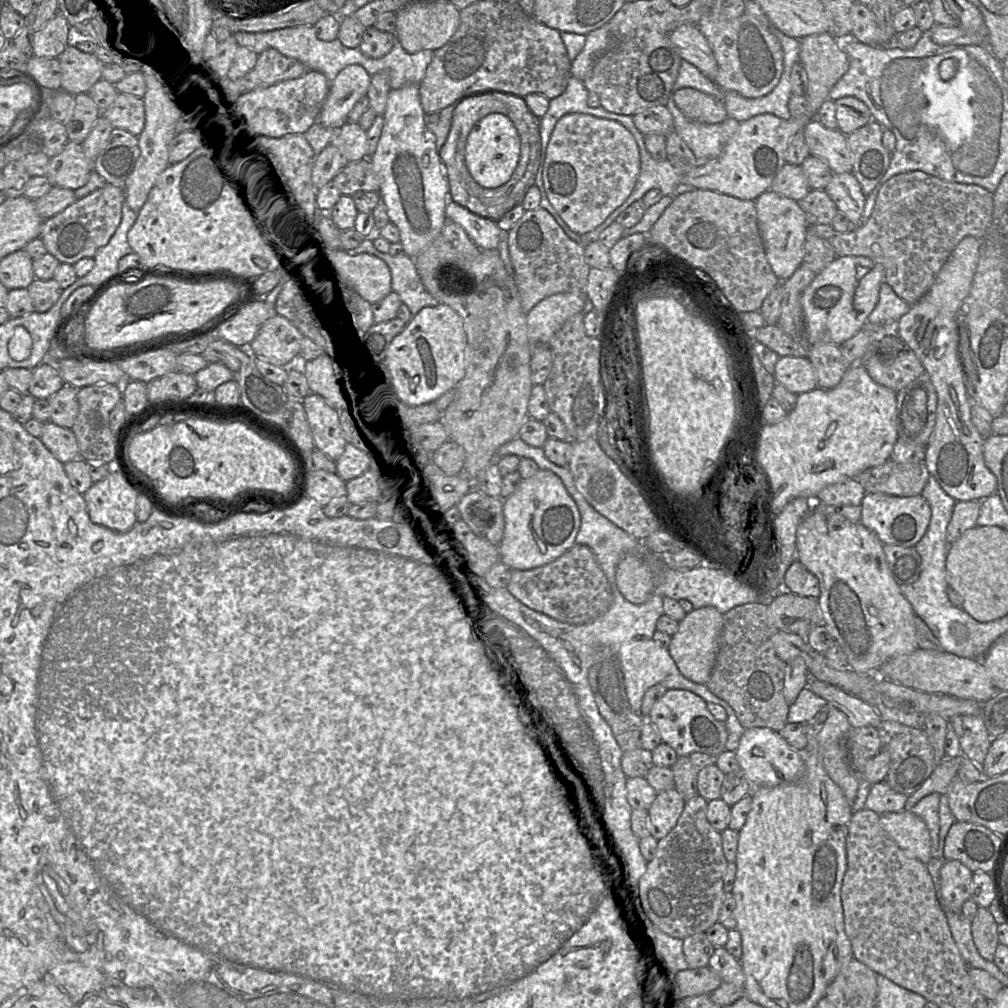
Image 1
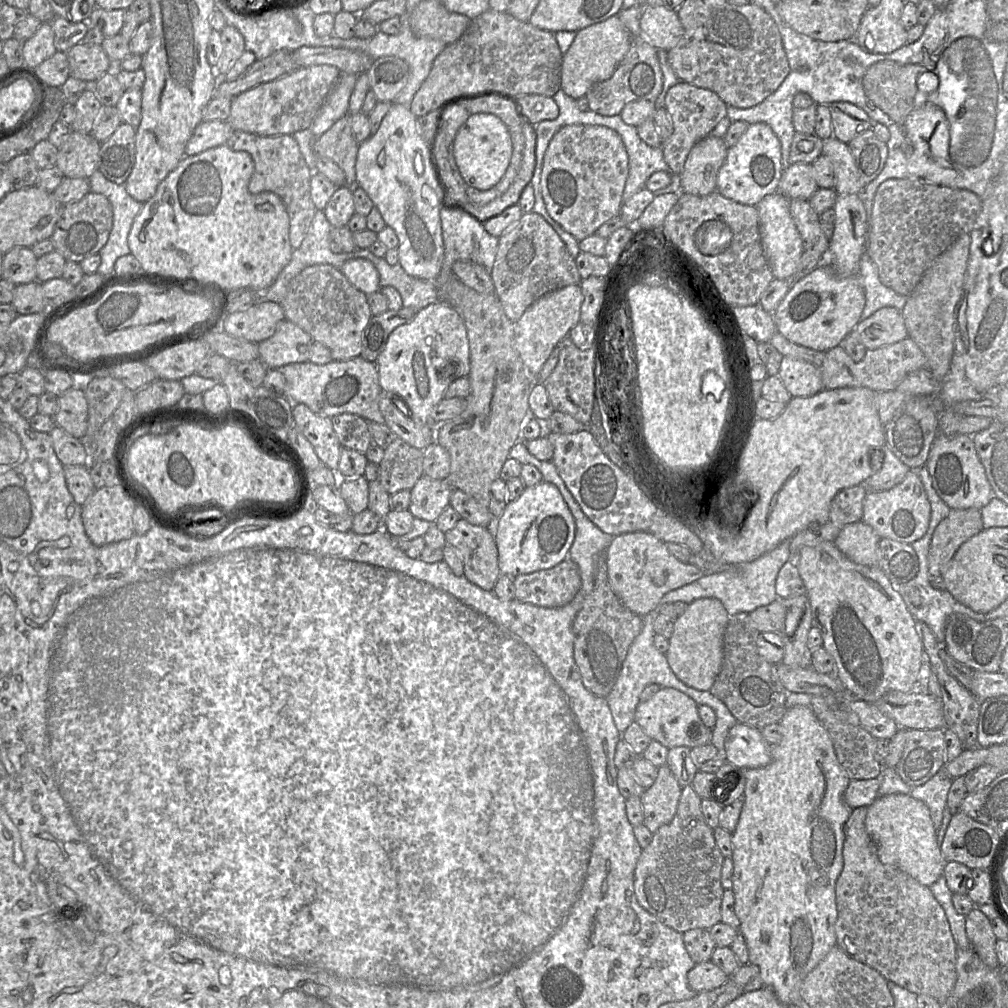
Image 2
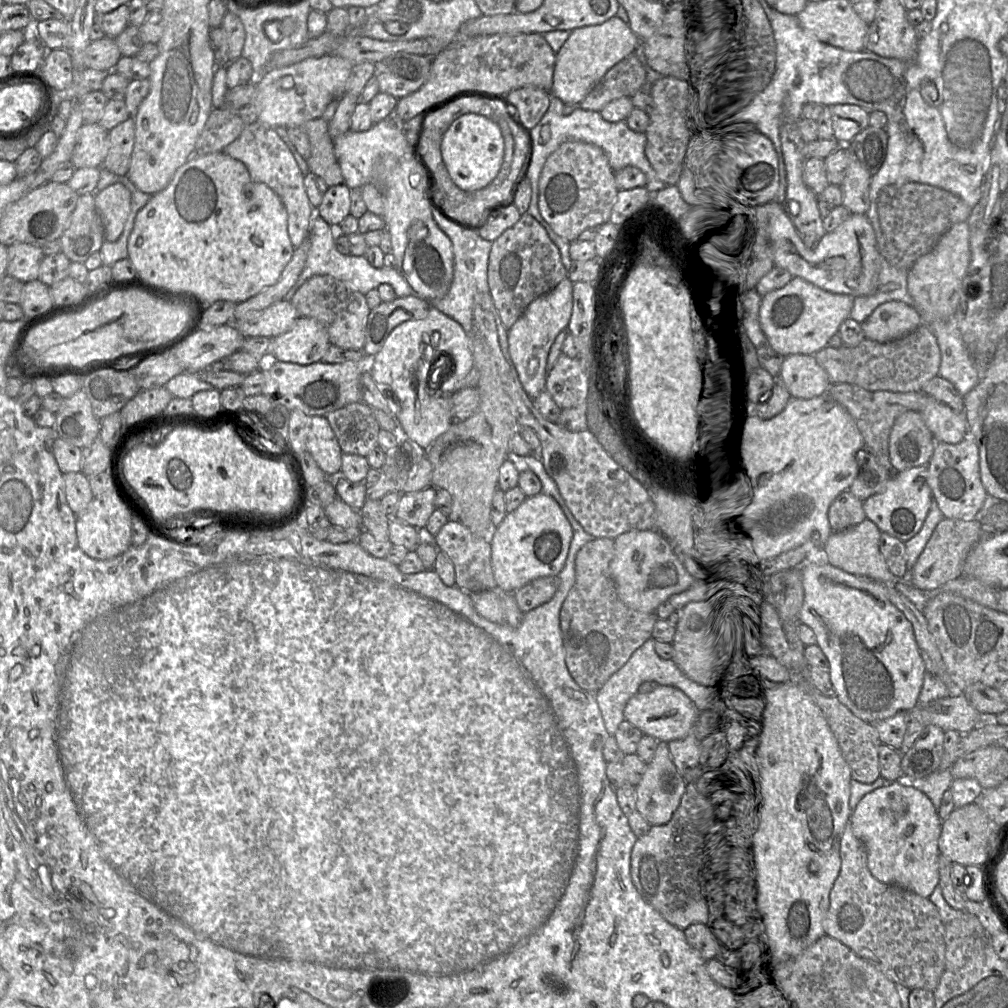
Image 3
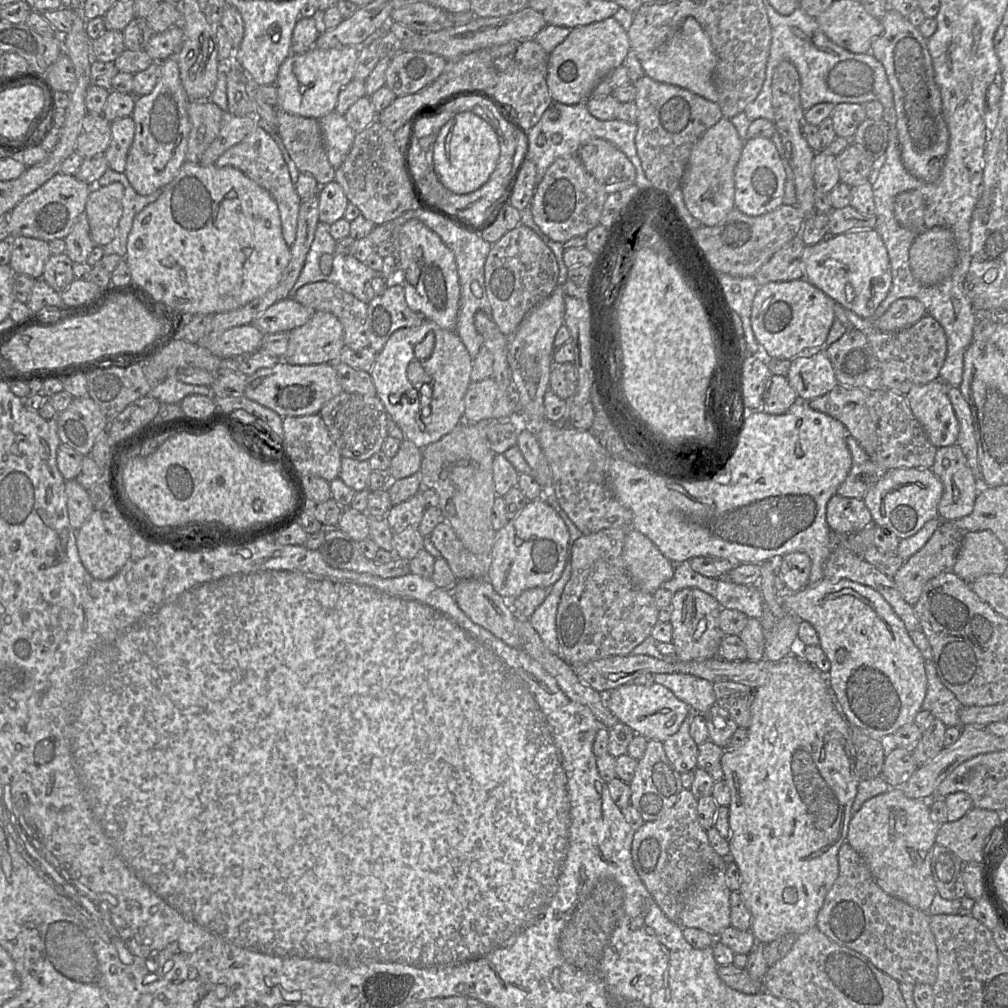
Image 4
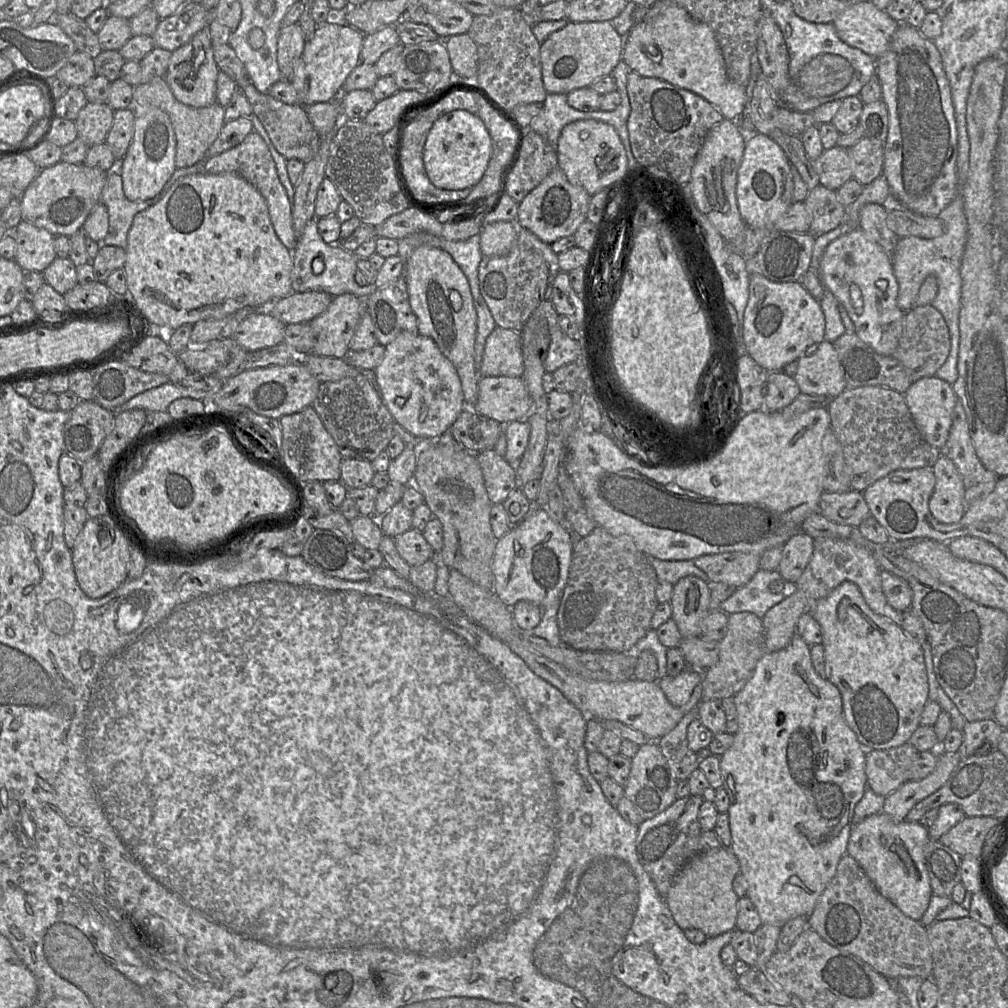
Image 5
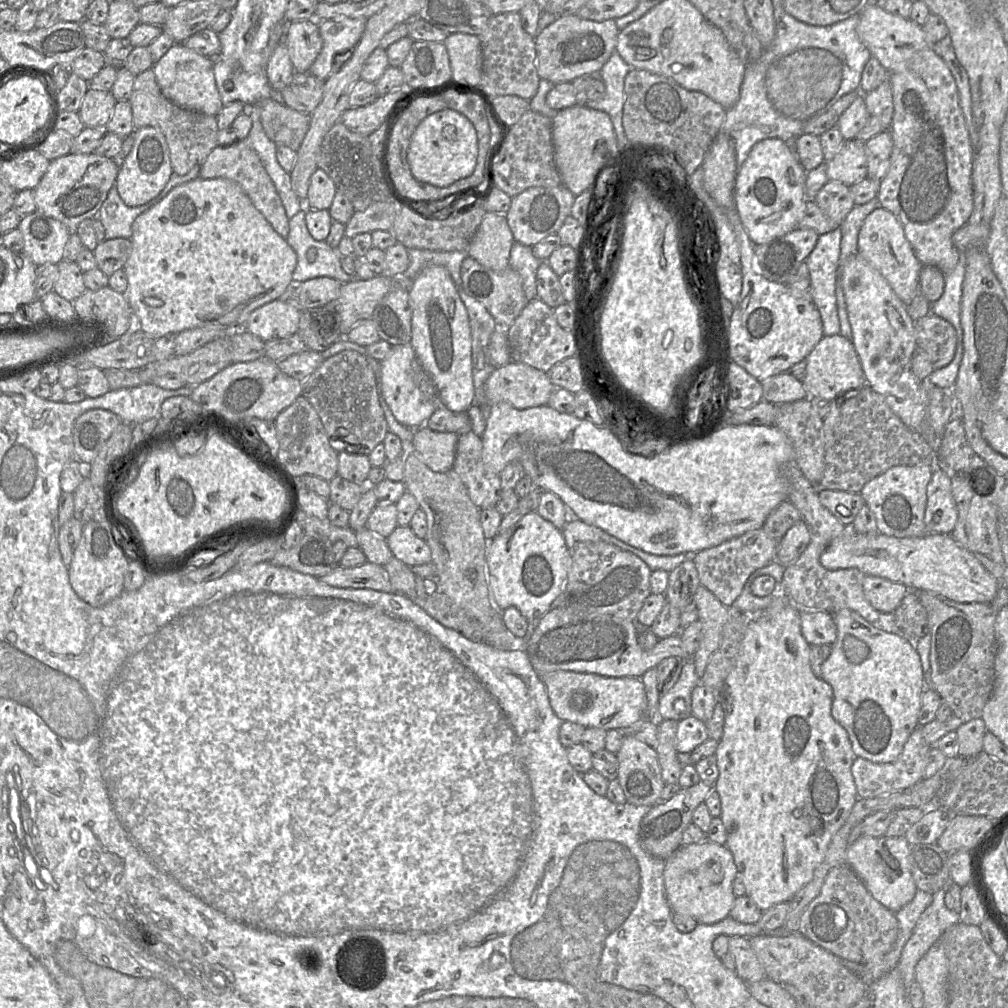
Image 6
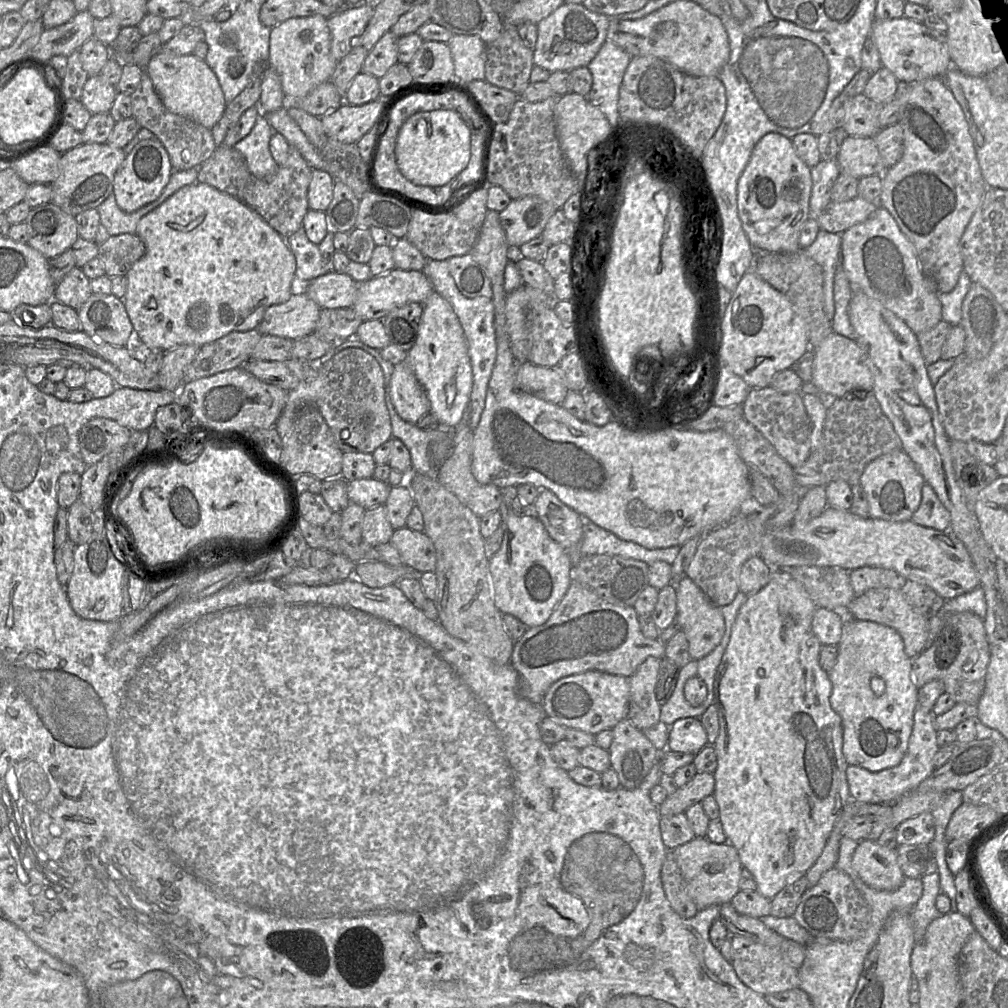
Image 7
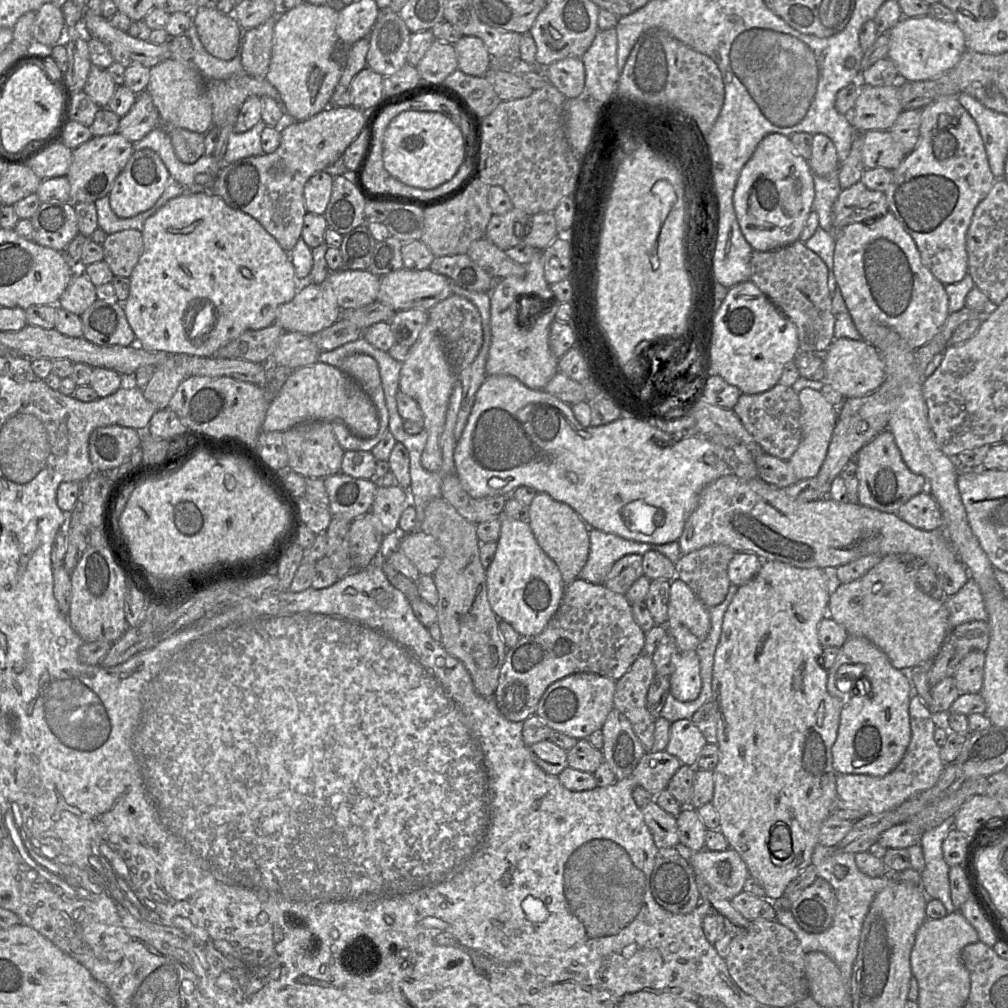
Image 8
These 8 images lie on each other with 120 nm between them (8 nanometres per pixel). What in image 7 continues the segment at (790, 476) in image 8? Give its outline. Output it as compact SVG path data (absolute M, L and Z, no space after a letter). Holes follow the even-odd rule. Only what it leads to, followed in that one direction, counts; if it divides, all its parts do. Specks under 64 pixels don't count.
M873 391L868 392L863 399L855 396L837 398L832 407L827 411L820 446L811 452L803 465L793 468L795 480L799 486L805 488L826 486L836 480L844 480L850 486L860 484L861 475L870 462L881 455L891 453L895 450L902 450L902 441L895 432L890 420L881 410Z

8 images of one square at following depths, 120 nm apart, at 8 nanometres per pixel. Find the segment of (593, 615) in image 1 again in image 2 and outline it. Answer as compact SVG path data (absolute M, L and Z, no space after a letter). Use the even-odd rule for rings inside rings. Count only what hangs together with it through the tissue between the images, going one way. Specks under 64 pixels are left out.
M566 558L556 566L514 578L515 599L546 608L570 603L581 588L578 566Z

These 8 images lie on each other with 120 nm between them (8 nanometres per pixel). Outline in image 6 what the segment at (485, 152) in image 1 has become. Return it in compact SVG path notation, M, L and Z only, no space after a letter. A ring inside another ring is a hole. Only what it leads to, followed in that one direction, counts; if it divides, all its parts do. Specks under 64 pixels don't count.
M446 108L424 118L416 127L407 151L412 175L419 181L446 187L470 176L476 166L478 140L476 129L463 114Z

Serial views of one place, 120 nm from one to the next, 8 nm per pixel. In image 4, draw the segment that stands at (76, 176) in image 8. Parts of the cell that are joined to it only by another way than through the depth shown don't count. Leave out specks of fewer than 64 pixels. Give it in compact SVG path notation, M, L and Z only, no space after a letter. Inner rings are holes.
M57 173L38 189L22 199L9 212L10 238L25 236L44 241L64 239L78 217L85 212L86 202L92 190L91 185L75 175Z

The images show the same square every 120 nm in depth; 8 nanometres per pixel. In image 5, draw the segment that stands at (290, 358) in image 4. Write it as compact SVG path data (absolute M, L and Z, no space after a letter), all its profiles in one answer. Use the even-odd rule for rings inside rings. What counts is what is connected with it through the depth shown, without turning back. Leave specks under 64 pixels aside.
M350 293L333 297L328 308L309 322L316 340L312 353L345 359L364 311L365 299Z

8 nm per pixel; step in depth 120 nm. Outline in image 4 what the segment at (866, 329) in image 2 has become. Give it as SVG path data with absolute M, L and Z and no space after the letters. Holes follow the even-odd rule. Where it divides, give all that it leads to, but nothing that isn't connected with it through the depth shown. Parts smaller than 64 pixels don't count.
M900 298L882 316L873 320L873 328L882 332L902 330L915 324L926 314L926 308L919 300Z

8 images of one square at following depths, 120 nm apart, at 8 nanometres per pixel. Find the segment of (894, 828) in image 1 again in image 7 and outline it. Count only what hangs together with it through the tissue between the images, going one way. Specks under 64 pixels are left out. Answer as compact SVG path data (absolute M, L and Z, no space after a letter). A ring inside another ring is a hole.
M876 840L858 842L852 867L860 879L875 890L896 890L905 879L898 864L896 849L881 846Z

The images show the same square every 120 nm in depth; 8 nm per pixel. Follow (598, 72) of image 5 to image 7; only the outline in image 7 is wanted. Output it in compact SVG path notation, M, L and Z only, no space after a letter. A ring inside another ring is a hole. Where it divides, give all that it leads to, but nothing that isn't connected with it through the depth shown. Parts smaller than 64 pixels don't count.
M563 3L537 24L537 42L534 48L534 65L550 73L571 71L587 67L607 39L610 17L592 12L583 4Z

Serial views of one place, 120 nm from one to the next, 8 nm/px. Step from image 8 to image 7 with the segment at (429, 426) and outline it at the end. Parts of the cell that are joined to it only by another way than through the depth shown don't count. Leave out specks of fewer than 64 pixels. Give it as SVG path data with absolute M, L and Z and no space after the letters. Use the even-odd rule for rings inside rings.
M435 291L423 303L417 338L407 352L407 362L423 387L429 399L430 412L439 425L445 429L455 428L470 401L472 368L461 323L451 304Z

